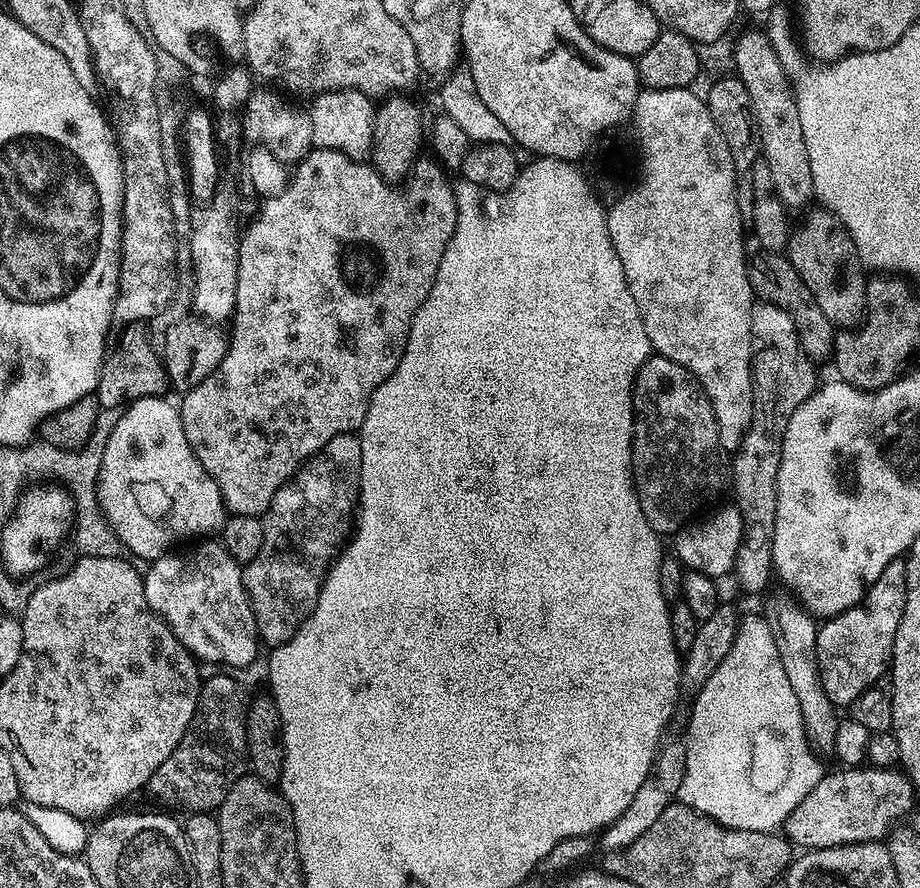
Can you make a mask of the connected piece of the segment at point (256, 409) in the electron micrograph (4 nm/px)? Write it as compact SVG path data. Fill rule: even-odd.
M313 147L295 165L288 184L260 208L260 213L248 224L245 232L238 236L238 284L234 294L234 310L230 327L232 336L227 337L228 349L222 362L198 386L183 393L178 407L182 418L182 430L186 430L186 442L194 450L198 462L218 482L218 490L224 499L224 507L234 516L263 517L268 511L274 494L283 484L287 484L300 471L304 461L323 450L326 442L347 432L355 433L364 424L370 398L386 378L394 374L406 342L410 338L410 326L414 314L426 302L436 281L438 266L442 266L442 256L450 246L456 229L456 194L453 181L448 181L449 173L435 159L417 159L402 186L389 182L372 167L371 163L352 160L346 154Z

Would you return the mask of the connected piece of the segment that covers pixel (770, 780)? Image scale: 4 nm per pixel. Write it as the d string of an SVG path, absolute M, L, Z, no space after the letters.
M748 615L741 621L741 628L734 638L734 644L730 652L726 654L725 660L710 675L708 681L699 685L696 696L696 705L692 708L693 722L692 742L690 741L690 752L688 756L688 768L681 782L678 793L679 803L691 808L693 812L699 812L701 816L709 816L716 823L724 828L737 828L738 830L754 830L755 832L776 832L783 825L785 818L792 813L794 806L806 798L807 792L814 786L818 786L822 775L820 760L815 756L814 745L807 734L807 727L802 718L802 706L798 704L798 697L794 694L793 687L790 686L789 679L786 678L786 669L782 667L782 658L778 654L778 642L772 633L772 627L768 625L767 619L763 615Z

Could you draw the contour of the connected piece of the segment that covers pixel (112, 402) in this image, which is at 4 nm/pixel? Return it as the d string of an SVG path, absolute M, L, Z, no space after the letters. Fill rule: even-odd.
M142 322L125 325L118 346L107 351L94 393L101 409L117 408L142 397L161 395L165 391L163 388L166 388L168 383L164 365L159 353L154 352L148 340L146 328L147 325Z

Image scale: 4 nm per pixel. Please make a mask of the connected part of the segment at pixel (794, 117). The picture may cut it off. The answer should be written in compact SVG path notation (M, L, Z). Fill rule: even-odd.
M767 31L744 32L737 38L730 52L735 75L750 94L750 106L754 106L756 131L760 141L760 152L768 163L767 179L774 186L778 198L789 206L804 204L813 199L814 178L810 174L810 154L806 154L806 138L802 138L802 121L798 118L796 93L788 80L778 54L770 42Z

